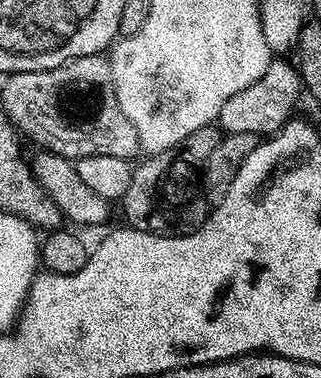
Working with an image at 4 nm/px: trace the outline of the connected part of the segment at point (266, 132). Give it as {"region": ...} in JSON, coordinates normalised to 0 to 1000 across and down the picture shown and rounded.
{"region":[[[863,151],[841,167],[832,193],[819,193],[819,204],[807,204],[807,214],[794,214],[794,225],[769,225],[769,235],[757,235],[745,246],[732,246],[732,257],[717,257],[695,278],[695,288],[679,299],[673,323],[682,328],[685,344],[701,357],[729,357],[732,352],[782,352],[804,362],[847,362],[916,312],[925,283],[925,259],[944,251],[944,222],[938,214],[935,185],[910,164],[897,167],[897,153]]]}

